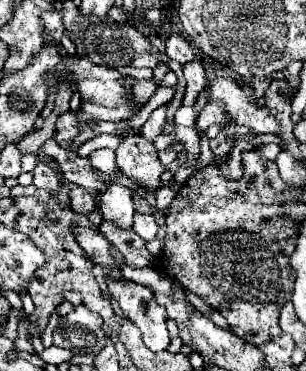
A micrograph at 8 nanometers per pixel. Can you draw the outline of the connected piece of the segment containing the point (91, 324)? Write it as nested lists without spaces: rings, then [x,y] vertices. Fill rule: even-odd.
[[[76,306],[54,328],[54,346],[68,348],[74,354],[98,354],[104,346],[102,318],[86,306]]]

